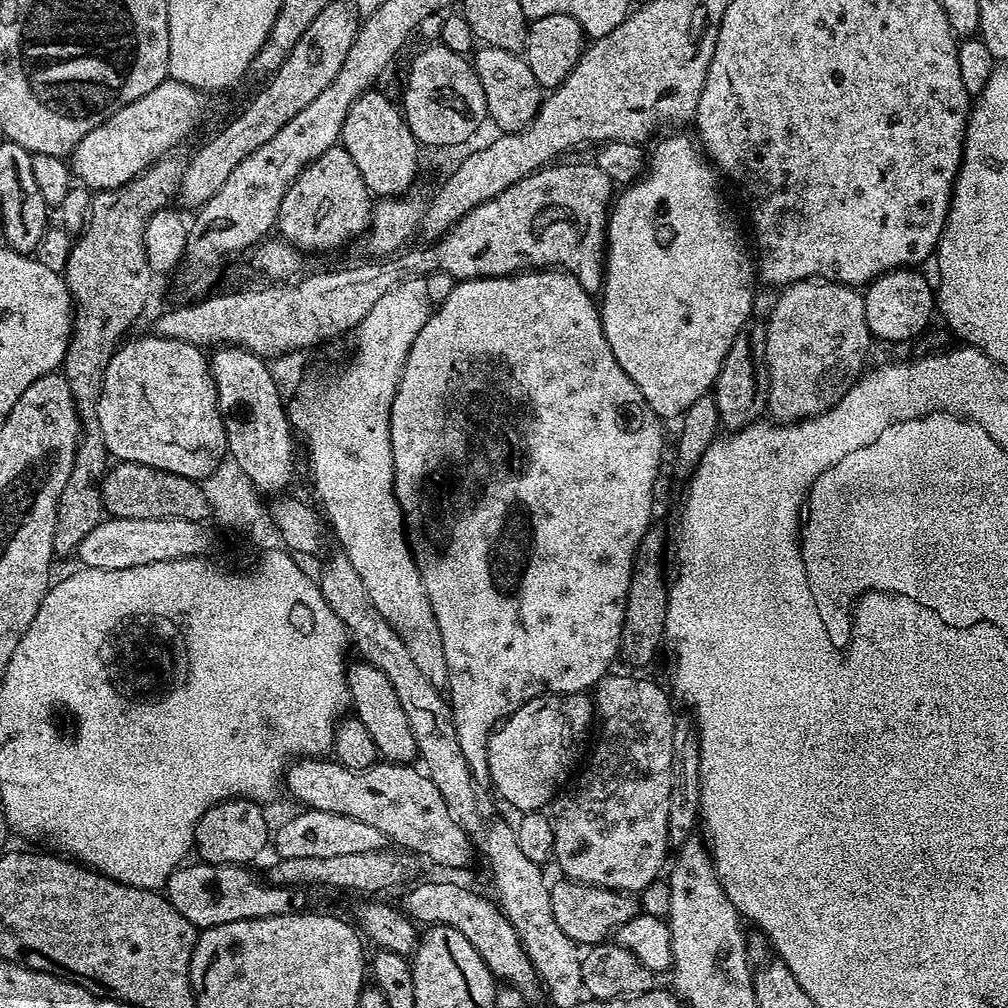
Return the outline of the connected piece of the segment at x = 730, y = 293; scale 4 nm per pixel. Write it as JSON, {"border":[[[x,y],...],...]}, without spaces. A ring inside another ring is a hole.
{"border":[[[668,134],[665,140],[657,139],[655,143],[651,145],[650,151],[646,156],[646,167],[638,180],[631,181],[630,186],[624,193],[617,195],[615,197],[614,203],[611,205],[608,214],[608,231],[606,233],[606,259],[604,262],[604,283],[602,285],[602,297],[604,296],[604,301],[601,299],[599,301],[598,307],[600,309],[600,321],[602,322],[602,330],[606,334],[606,342],[610,342],[610,350],[614,350],[614,358],[618,358],[618,366],[622,366],[622,370],[626,370],[626,374],[634,382],[634,386],[638,386],[638,390],[642,390],[642,398],[646,398],[646,402],[651,408],[656,409],[656,413],[659,414],[661,418],[668,418],[675,414],[683,413],[684,409],[694,406],[694,401],[697,398],[707,395],[713,391],[716,379],[720,373],[720,367],[722,362],[726,358],[726,354],[730,350],[730,346],[734,342],[734,338],[738,334],[738,330],[741,325],[747,324],[750,317],[752,316],[752,299],[755,298],[758,291],[758,268],[754,263],[753,253],[744,245],[744,236],[740,233],[740,228],[738,225],[732,221],[732,216],[728,213],[728,208],[724,205],[724,196],[720,193],[721,181],[718,179],[718,172],[715,167],[710,163],[707,156],[704,155],[703,151],[698,147],[697,141],[693,139],[691,135],[688,136],[676,136],[680,134]]]}

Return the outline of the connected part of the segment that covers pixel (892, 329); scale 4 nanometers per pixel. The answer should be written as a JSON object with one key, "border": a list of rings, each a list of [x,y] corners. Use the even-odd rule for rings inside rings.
{"border":[[[915,267],[891,268],[867,285],[862,292],[865,304],[865,320],[871,335],[878,341],[889,340],[900,344],[912,340],[928,323],[937,311],[934,284],[927,280]]]}

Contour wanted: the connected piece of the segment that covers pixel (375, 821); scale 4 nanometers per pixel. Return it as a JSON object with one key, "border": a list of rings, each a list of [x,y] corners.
{"border":[[[300,758],[288,765],[286,792],[287,788],[289,794],[305,809],[358,818],[358,822],[367,822],[368,825],[382,830],[382,834],[387,836],[393,845],[414,852],[425,861],[433,860],[444,868],[464,868],[471,862],[472,856],[474,857],[472,839],[460,829],[460,825],[450,814],[442,794],[438,794],[438,786],[434,786],[431,778],[412,764],[377,762],[359,772],[337,764],[332,758]]]}

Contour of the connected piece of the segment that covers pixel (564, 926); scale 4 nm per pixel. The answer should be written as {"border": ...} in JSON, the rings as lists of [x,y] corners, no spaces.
{"border":[[[560,878],[557,884],[551,885],[550,906],[554,906],[554,919],[558,927],[570,938],[581,946],[605,943],[615,933],[615,930],[622,922],[634,918],[638,914],[638,900],[635,895],[627,892],[615,892],[613,888],[599,888],[593,884],[580,884],[577,880]]]}

